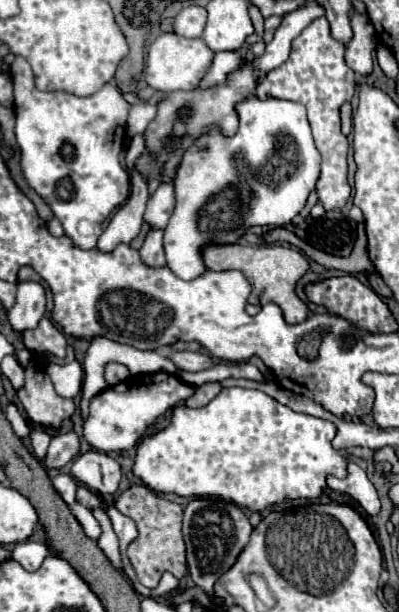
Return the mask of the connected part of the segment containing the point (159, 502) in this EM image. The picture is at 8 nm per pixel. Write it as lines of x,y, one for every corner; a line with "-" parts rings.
137,483
137,485
131,485
129,489
125,489
123,493
119,493
111,503
107,503
103,497
99,497
97,493
89,491
87,487
79,485
77,489
77,501
81,505
85,505
87,509
105,509
107,507
115,507
119,509
123,515
131,517
135,523
137,523
137,529
139,529
139,537
135,539
135,543
129,545
127,549
127,555
129,555
129,561
137,573
137,579
149,587
149,589
155,589
161,575
165,571
173,573
177,579
181,579
185,573
187,573
187,565
185,565
185,543
183,543
183,535
181,535
181,519
183,519
183,509
181,505
165,499
165,497
159,497
157,493
153,493
149,487

